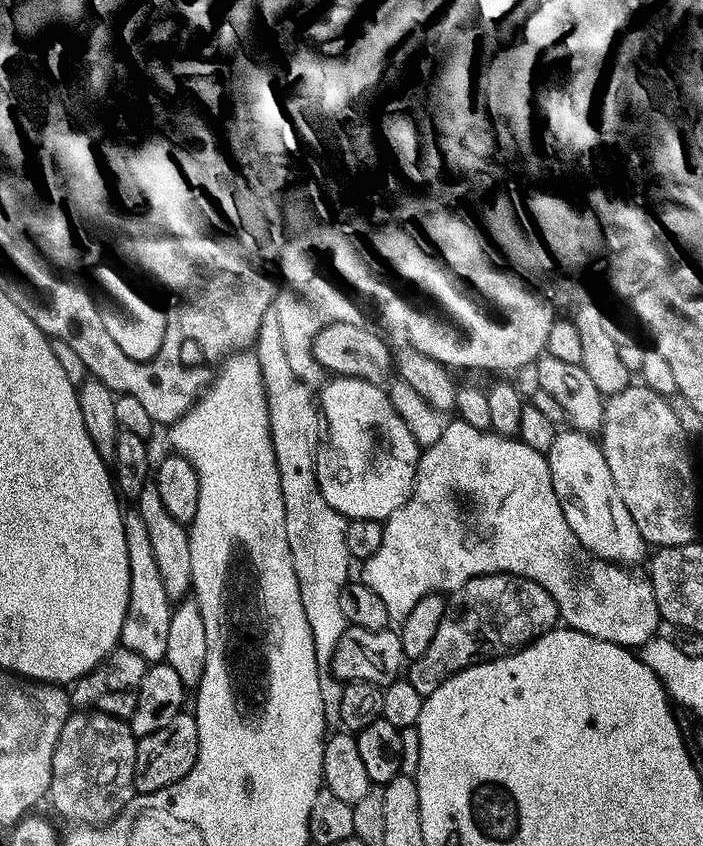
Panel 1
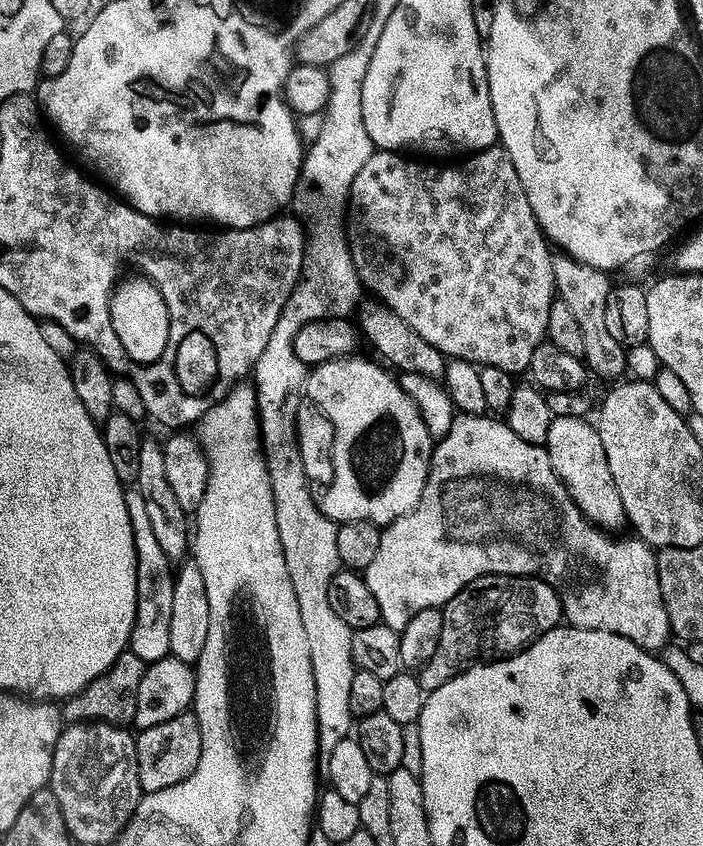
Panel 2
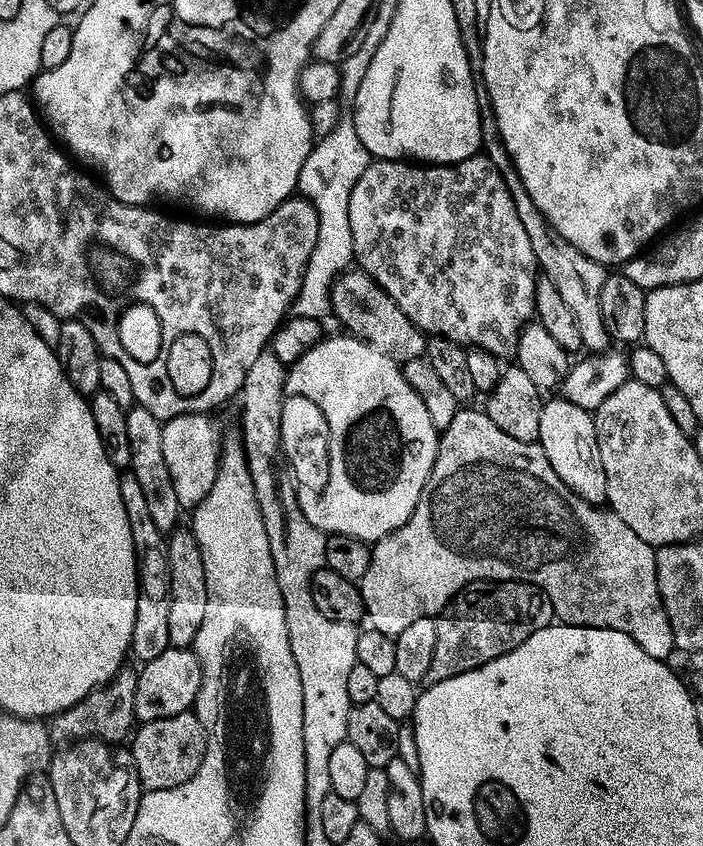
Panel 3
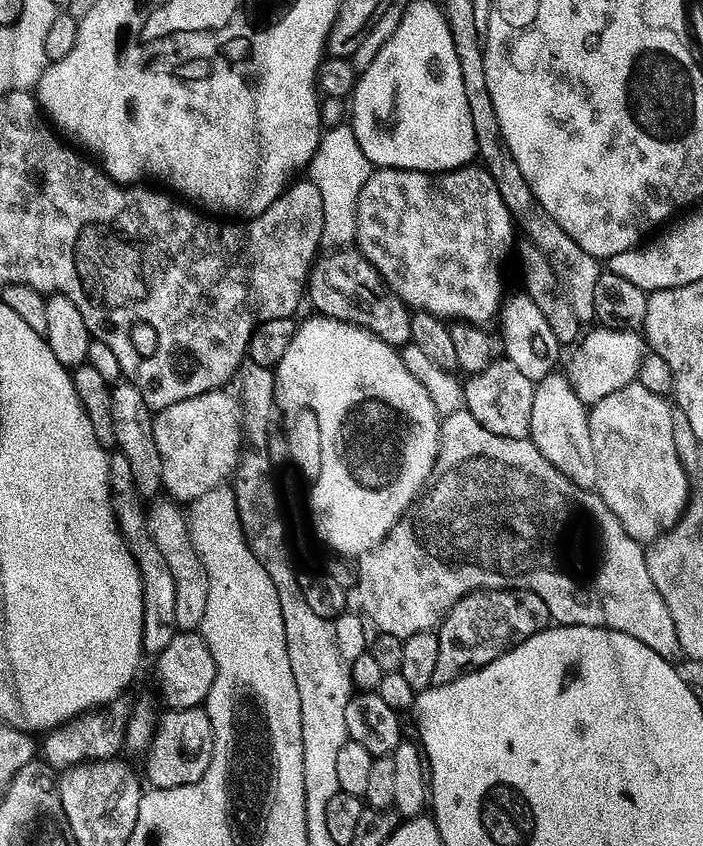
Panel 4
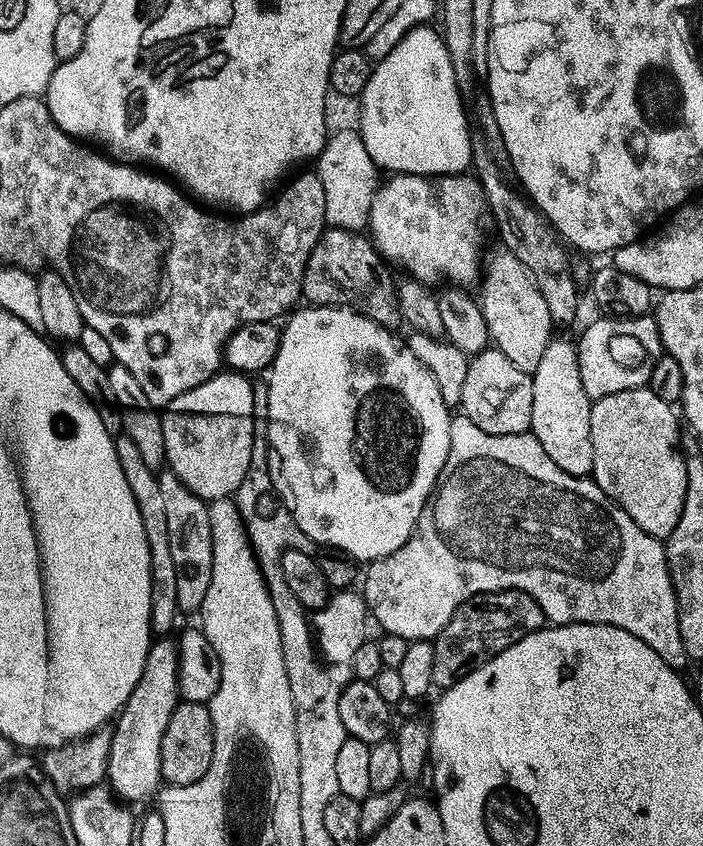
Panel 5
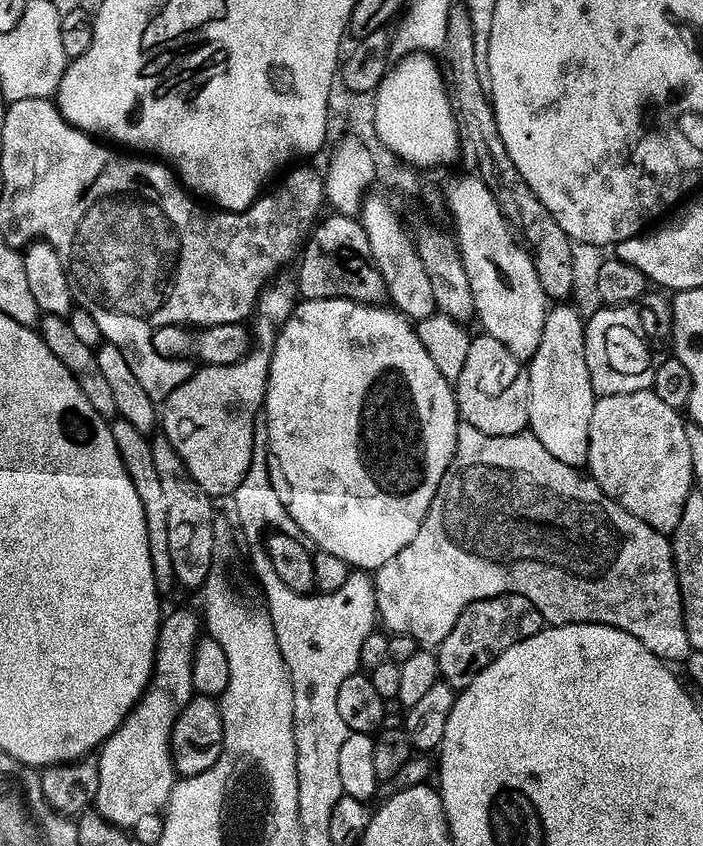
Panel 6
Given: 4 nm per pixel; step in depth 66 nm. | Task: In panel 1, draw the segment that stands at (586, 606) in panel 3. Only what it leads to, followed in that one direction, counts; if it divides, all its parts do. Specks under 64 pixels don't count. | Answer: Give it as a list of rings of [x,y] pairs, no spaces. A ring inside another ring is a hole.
[[[459,418],[452,419],[445,423],[442,438],[438,438],[438,442],[434,442],[434,446],[421,451],[420,460],[416,463],[416,481],[412,483],[411,496],[408,497],[408,501],[403,506],[398,510],[394,510],[394,514],[390,514],[388,519],[383,521],[382,546],[378,546],[378,554],[374,554],[369,560],[363,561],[362,564],[362,568],[364,568],[363,583],[367,584],[370,590],[374,590],[374,594],[378,594],[378,598],[382,598],[382,602],[386,602],[389,621],[402,622],[408,617],[410,610],[414,610],[414,606],[418,606],[418,602],[422,598],[433,594],[451,594],[457,588],[463,586],[470,578],[488,576],[491,572],[507,572],[510,576],[524,576],[527,580],[538,582],[538,586],[542,586],[549,592],[556,603],[559,619],[567,627],[576,632],[590,634],[594,638],[602,638],[606,642],[620,644],[623,648],[629,650],[643,648],[644,643],[653,639],[659,633],[656,631],[659,630],[660,626],[662,627],[662,619],[658,603],[655,602],[651,582],[648,578],[639,580],[638,577],[631,576],[628,573],[631,571],[625,570],[619,564],[610,564],[606,560],[593,558],[578,542],[574,530],[570,528],[564,517],[562,506],[558,502],[558,494],[554,494],[547,455],[531,449],[519,438],[500,436],[496,431],[475,428]]]

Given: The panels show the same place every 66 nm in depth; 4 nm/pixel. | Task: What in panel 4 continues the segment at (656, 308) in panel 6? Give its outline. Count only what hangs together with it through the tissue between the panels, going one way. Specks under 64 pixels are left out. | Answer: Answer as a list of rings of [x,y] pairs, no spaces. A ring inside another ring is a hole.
[[[598,326],[581,337],[566,367],[566,375],[572,389],[586,406],[597,404],[602,398],[633,383],[640,373],[641,363],[647,355],[647,343],[641,333],[631,329],[615,329]]]

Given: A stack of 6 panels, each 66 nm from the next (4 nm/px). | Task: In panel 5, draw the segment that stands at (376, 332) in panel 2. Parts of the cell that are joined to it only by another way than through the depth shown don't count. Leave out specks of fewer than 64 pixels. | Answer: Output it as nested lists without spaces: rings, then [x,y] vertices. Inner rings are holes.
[[[329,227],[306,262],[303,299],[322,308],[353,308],[383,328],[399,329],[402,317],[398,284],[395,279],[392,281],[391,270],[384,267],[388,267],[384,257],[367,235]]]

